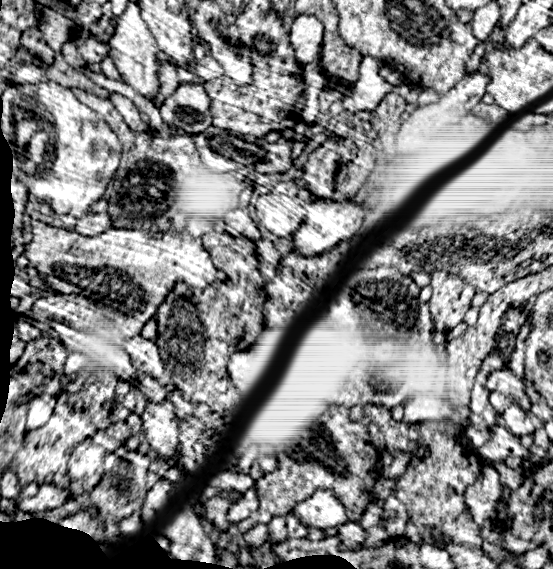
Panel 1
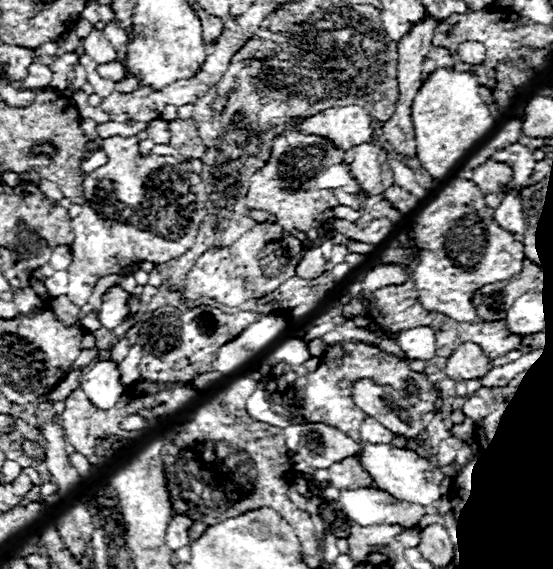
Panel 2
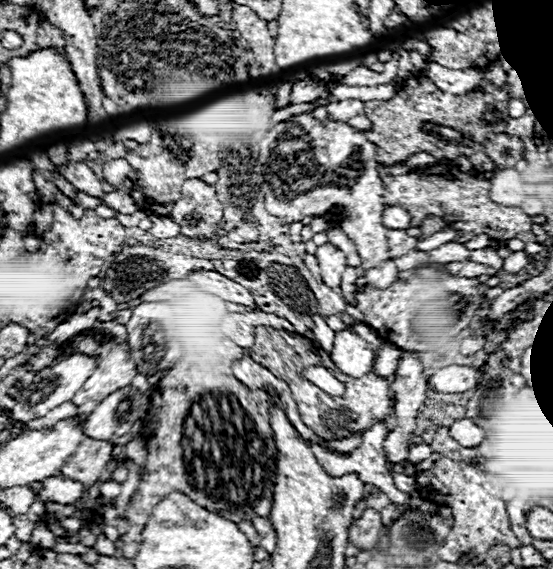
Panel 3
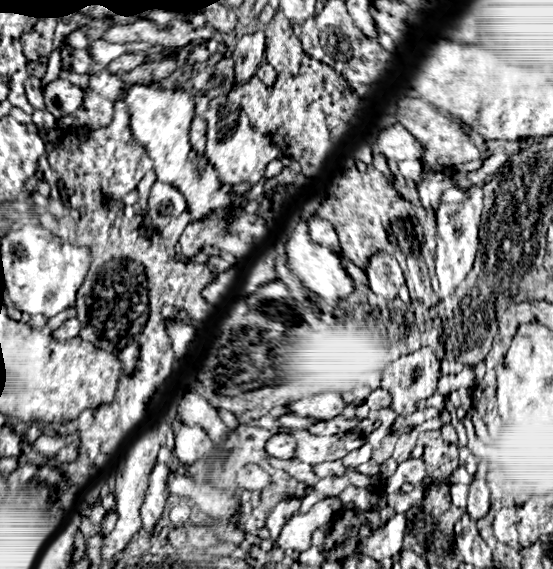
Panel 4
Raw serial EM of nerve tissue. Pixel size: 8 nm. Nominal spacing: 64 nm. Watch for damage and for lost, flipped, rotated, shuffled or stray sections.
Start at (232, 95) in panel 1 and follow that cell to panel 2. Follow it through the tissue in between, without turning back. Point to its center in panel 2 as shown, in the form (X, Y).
(328, 392)

